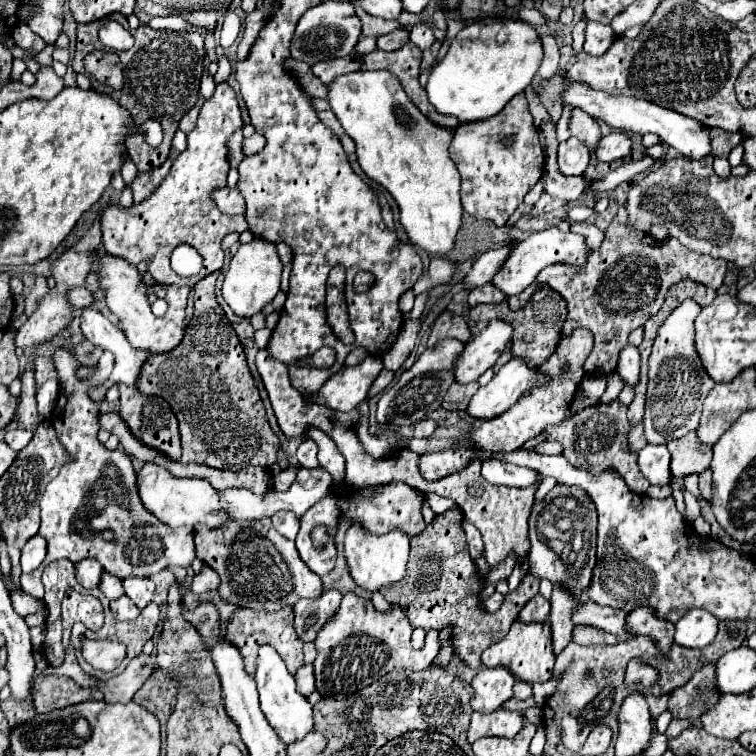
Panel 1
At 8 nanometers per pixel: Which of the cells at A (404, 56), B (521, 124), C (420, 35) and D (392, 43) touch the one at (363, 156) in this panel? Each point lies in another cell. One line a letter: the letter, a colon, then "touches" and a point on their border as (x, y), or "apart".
A: touches (407, 96)
B: touches (457, 170)
C: apart
D: apart

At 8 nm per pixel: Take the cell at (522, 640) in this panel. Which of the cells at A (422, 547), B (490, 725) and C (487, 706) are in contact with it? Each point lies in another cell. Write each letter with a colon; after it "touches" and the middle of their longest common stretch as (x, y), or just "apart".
A: touches (496, 641)
B: apart
C: touches (504, 667)

